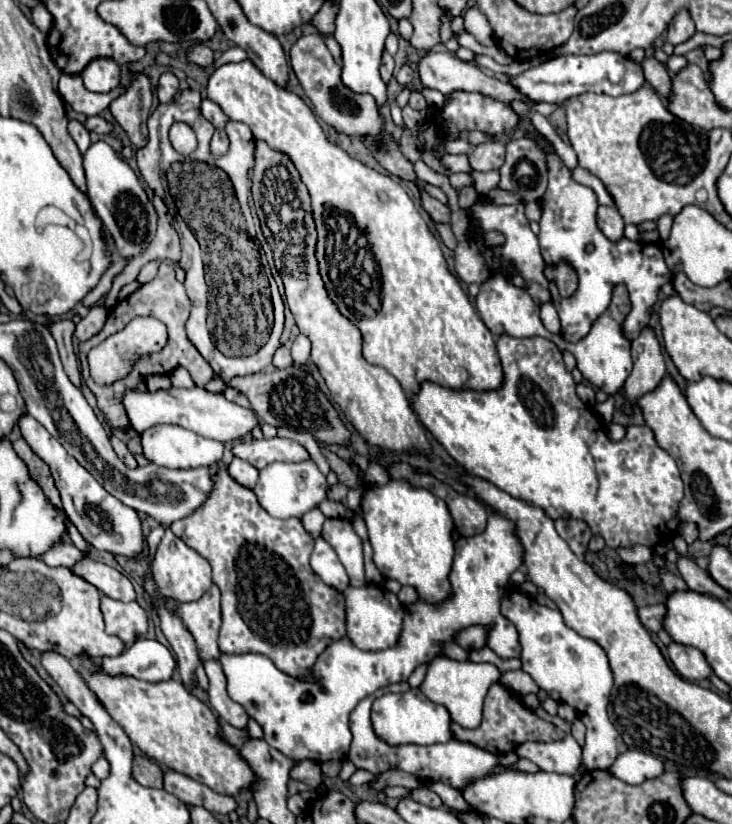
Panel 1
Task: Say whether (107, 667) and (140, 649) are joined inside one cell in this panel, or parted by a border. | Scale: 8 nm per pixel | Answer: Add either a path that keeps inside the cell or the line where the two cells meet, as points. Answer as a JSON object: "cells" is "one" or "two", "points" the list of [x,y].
{"cells":"one","points":[[123,661]]}

